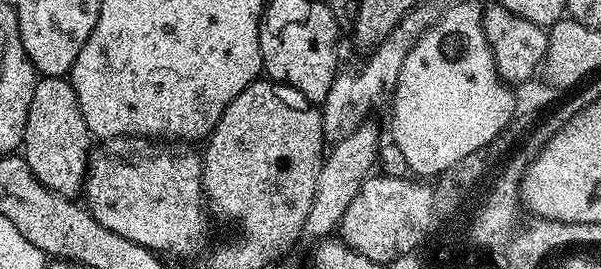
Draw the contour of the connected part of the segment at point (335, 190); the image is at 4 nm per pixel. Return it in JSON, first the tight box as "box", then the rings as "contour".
{"box":[302,120,381,242],"contour":[[[370,120],[361,124],[347,138],[335,141],[335,144],[327,151],[320,168],[316,195],[302,227],[304,240],[317,242],[327,239],[335,233],[335,230],[341,225],[343,215],[351,205],[352,199],[359,193],[360,186],[373,173],[379,159],[381,144],[380,132],[374,122]]]}

